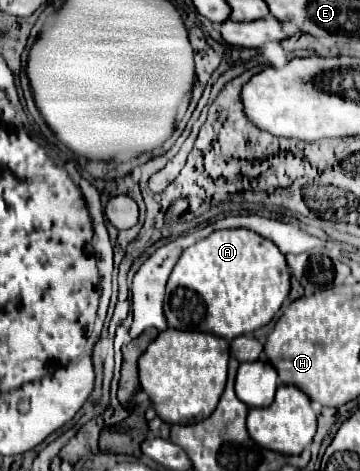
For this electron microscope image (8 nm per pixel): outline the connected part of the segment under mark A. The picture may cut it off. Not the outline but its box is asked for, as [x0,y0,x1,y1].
[163,229,291,341]

